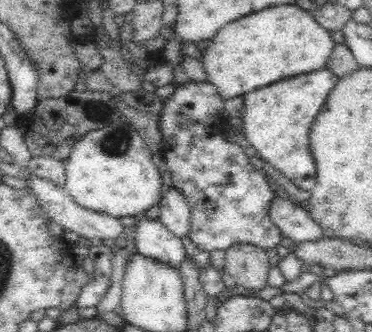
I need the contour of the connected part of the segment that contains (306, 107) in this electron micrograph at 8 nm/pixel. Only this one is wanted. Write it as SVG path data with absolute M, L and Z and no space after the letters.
M322 68L313 72L291 76L272 84L257 88L252 92L243 95L243 109L240 120L242 122L243 135L250 146L256 148L258 157L271 164L278 172L281 172L298 188L311 191L316 182L316 166L308 148L308 134L311 133L311 126L316 120L318 110L322 108L328 93L334 88L339 77L329 69Z

